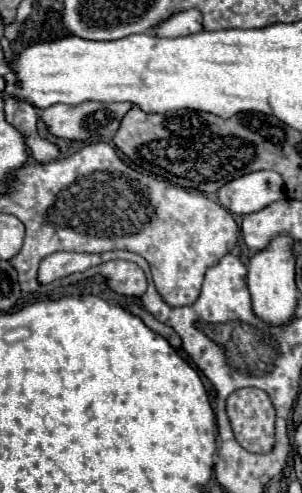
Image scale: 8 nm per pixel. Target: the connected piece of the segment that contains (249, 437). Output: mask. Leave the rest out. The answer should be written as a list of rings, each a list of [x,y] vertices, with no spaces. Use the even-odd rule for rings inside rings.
[[[239,389],[227,399],[227,415],[241,447],[269,453],[275,447],[275,407],[261,389]]]

